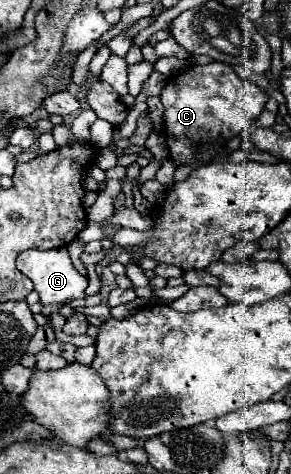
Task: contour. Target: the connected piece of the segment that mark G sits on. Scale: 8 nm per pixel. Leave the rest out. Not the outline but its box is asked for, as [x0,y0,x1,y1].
[16,248,88,306]

